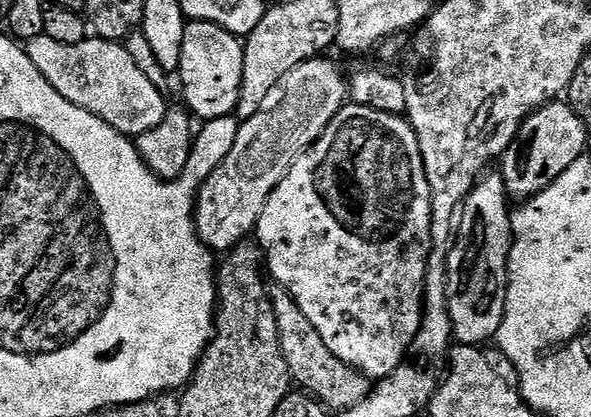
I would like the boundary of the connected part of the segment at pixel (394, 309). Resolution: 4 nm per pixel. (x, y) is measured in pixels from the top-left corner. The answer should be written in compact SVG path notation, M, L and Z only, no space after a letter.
M345 105L334 117L334 121L330 121L330 125L324 130L324 136L301 155L298 162L288 170L284 180L274 189L274 193L270 193L254 235L266 260L267 274L271 278L273 275L276 278L273 280L285 287L290 297L294 297L298 309L302 309L302 313L306 313L306 318L310 320L310 325L318 329L318 337L326 341L326 349L330 349L330 353L334 353L338 361L350 365L368 380L379 381L394 373L394 369L398 369L398 365L404 362L404 352L410 349L420 328L420 319L424 315L424 278L428 268L428 254L432 251L431 224L430 185L426 181L418 137L407 118L391 115L389 111Z

